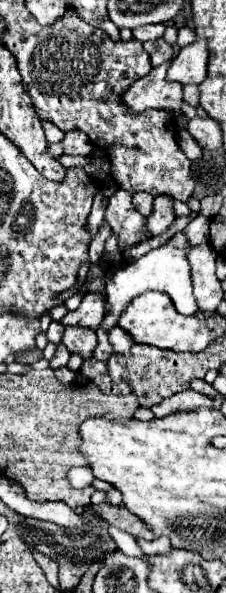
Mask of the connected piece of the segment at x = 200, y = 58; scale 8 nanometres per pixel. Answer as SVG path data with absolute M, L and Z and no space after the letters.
M194 41L180 49L180 53L172 59L168 69L168 81L178 81L182 85L202 83L206 77L208 63L208 41Z

